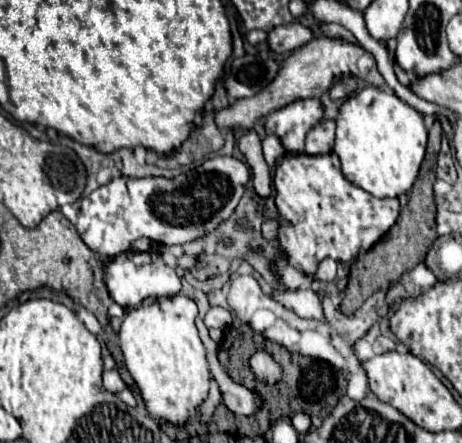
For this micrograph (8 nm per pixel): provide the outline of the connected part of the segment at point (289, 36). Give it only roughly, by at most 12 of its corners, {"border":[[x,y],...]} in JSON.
{"border":[[299,21],[271,29],[267,45],[285,55],[313,33]]}

